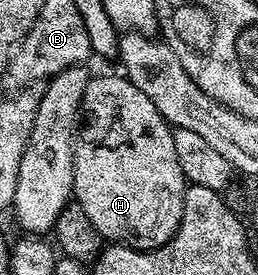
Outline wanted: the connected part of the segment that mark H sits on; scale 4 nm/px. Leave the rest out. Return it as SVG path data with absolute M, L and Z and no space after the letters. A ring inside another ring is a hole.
M122 73L103 74L100 78L92 77L85 88L83 97L83 109L81 111L81 129L73 142L73 168L75 169L75 189L73 191L74 201L81 208L85 208L85 216L89 216L89 221L93 223L93 228L105 240L110 240L115 244L126 244L135 250L156 250L159 246L164 246L170 238L177 232L179 221L183 215L183 192L185 189L185 179L182 174L181 165L178 163L176 148L174 147L174 136L172 127L157 112L153 100L141 92Z

